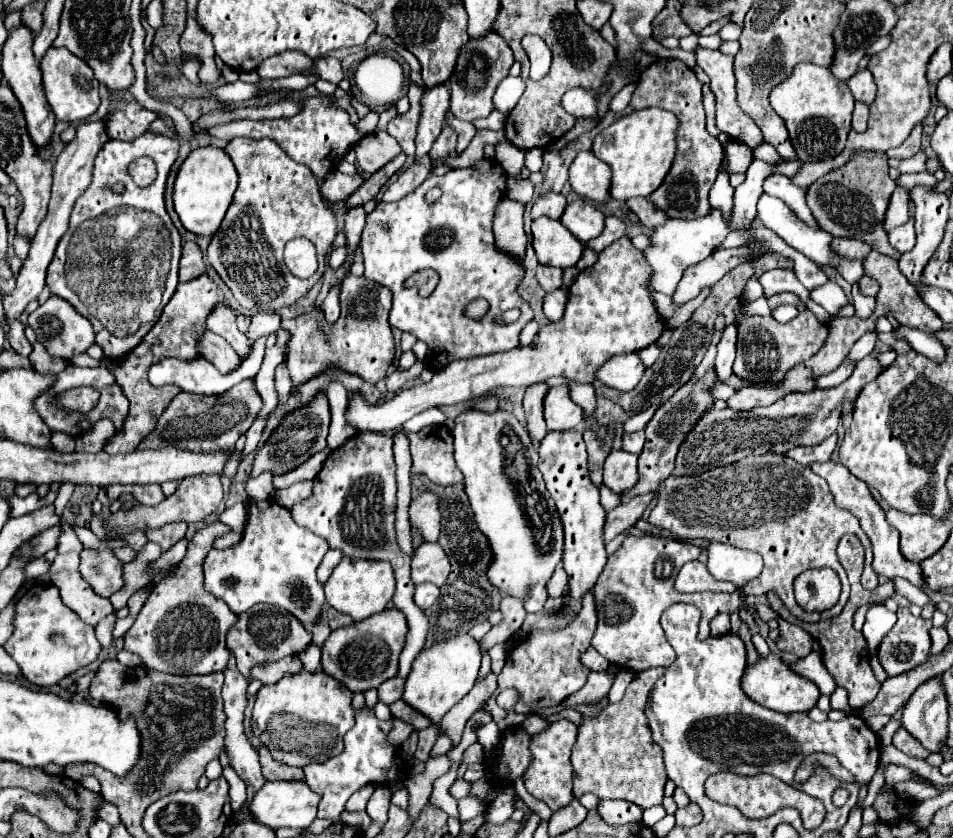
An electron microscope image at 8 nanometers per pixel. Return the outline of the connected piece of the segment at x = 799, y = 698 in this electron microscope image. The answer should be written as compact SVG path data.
M777 654L761 658L753 666L749 666L743 680L741 680L741 686L743 686L743 692L751 700L755 700L757 704L761 704L761 706L765 706L769 710L783 712L783 714L809 712L817 704L817 700L821 696L819 688L811 680L805 680L797 672L793 672L791 666L787 662L783 662L781 656L777 656Z

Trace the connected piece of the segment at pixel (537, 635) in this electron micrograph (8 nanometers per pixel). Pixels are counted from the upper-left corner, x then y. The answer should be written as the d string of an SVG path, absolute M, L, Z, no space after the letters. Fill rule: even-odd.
M587 592L583 596L581 610L575 614L573 624L567 624L567 628L561 628L559 632L529 632L515 648L511 648L505 668L499 674L499 686L487 700L487 710L491 712L493 720L499 722L507 716L507 712L499 708L495 702L497 694L505 688L517 688L521 694L519 704L513 708L517 714L535 714L541 708L559 706L567 696L581 690L589 676L589 668L581 664L581 654L589 648L591 638L595 634L595 626L597 626L595 600L591 592Z

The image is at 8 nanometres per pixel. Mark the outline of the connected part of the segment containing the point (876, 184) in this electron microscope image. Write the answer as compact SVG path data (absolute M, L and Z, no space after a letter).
M855 152L843 168L821 176L807 188L807 206L811 208L817 224L831 236L857 236L873 250L899 258L901 254L891 248L887 232L883 230L883 216L893 188L895 182L889 178L885 152Z

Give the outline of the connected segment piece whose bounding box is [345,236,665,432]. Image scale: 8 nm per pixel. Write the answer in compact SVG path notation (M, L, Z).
M623 236L599 254L591 270L583 270L575 278L569 288L569 302L563 320L543 326L533 346L455 360L437 372L431 382L403 390L381 404L369 404L361 394L351 394L345 412L347 424L357 432L389 432L431 406L449 406L488 395L521 404L527 387L543 382L549 376L565 374L567 378L591 382L593 372L603 360L617 354L637 352L659 340L665 322L655 308L649 284L651 266L643 252Z

